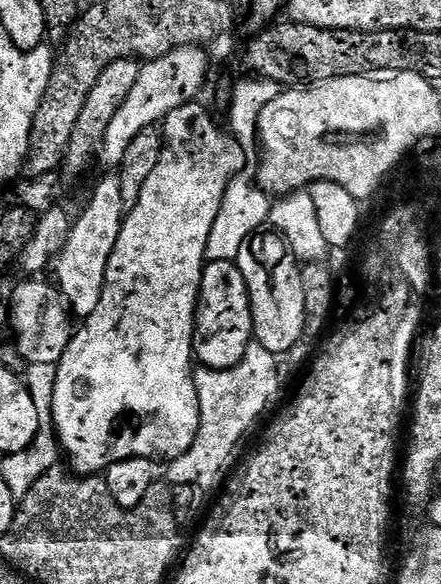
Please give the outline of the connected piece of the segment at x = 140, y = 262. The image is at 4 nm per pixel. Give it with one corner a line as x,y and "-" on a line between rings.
200,102
178,106
162,121
164,149
158,166
154,166
150,178
146,178
146,186
142,186
142,194
138,194
138,202
125,215
124,225
120,228
118,242
114,242
114,250
110,254
110,262
106,262
106,278
102,298
98,302
98,310
83,321
84,324
75,329
72,341
62,354
60,363
56,365
56,385
54,386
54,402
52,403
52,421
56,424
56,439
70,465
73,473
82,476
95,476
107,473
114,462
122,462
130,458
146,458
153,462
171,462
177,460
190,446
194,446
194,438
200,425
200,407
196,393
194,375
194,357
192,354
192,335
196,329
196,303
200,300
200,279
206,263
206,242
210,242
210,230
214,230
214,222
218,218
218,210
222,210
222,202
226,194
226,186
244,168
244,151
242,146
232,137
231,131
225,130
221,124
200,105

